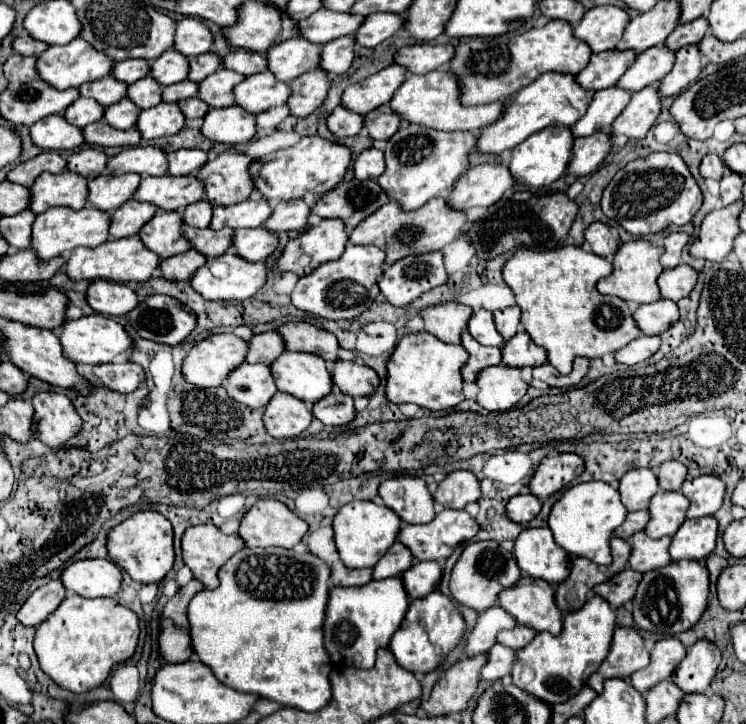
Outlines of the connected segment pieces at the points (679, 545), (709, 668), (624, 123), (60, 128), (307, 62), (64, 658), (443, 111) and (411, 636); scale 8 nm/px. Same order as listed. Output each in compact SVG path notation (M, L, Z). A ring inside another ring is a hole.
M714 516L686 520L670 544L672 560L704 560L716 548L718 522Z
M700 640L688 648L686 658L674 670L672 680L686 694L688 692L706 692L712 678L716 676L720 658L722 658L722 654L714 642Z
M644 88L630 96L628 106L610 126L610 138L644 138L660 114L660 94L656 88Z
M52 114L32 124L30 138L42 150L72 150L84 144L80 128L68 124L62 114Z
M290 38L286 42L278 42L266 52L268 70L280 82L290 82L296 76L318 66L320 50L322 46L304 42L304 38Z
M68 596L58 610L48 616L34 636L34 650L40 668L64 690L74 694L90 692L108 678L116 664L132 658L140 636L138 616L130 608L118 604L114 598L80 598Z
M446 68L434 70L430 74L422 74L422 76L416 76L416 74L406 76L406 80L396 90L396 94L392 96L388 106L396 114L400 114L400 118L408 124L418 124L418 126L434 128L434 130L444 130L444 132L452 132L452 130L478 132L480 128L498 120L502 110L504 110L504 102L494 102L494 104L484 104L484 106L470 106L470 108L462 106L460 104L458 80L452 78L452 74Z
M436 590L424 598L412 600L404 622L390 640L390 650L394 652L396 662L400 666L404 666L410 672L426 674L436 670L444 662L444 658L460 644L464 632L466 632L466 622L458 606L452 602L452 598ZM420 614L422 618L418 618Z

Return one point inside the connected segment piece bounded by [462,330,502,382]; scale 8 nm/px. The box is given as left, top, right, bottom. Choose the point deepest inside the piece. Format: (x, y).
(481, 357)

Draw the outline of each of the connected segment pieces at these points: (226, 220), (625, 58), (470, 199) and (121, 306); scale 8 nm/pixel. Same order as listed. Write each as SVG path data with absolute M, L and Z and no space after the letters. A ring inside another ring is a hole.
M244 200L232 206L216 206L212 210L212 222L208 228L222 230L222 228L256 228L266 222L266 218L272 214L270 204L260 200Z
M616 50L592 54L588 66L580 74L576 74L576 84L590 92L610 88L618 82L618 78L628 70L628 66L634 60L636 60L636 54L616 52Z
M480 164L468 168L456 180L456 186L446 196L446 204L462 212L474 206L492 206L514 184L516 180L510 176L506 164Z
M92 282L88 288L88 304L104 316L124 316L136 308L138 296L132 288L118 282Z

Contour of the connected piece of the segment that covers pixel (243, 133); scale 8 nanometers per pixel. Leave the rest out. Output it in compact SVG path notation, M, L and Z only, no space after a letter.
M240 106L210 108L200 126L204 138L222 144L244 144L256 134L256 116Z

